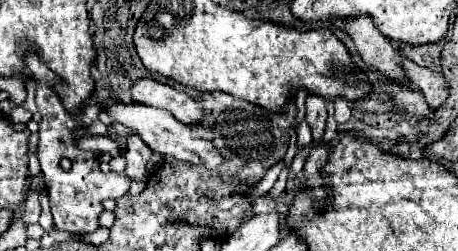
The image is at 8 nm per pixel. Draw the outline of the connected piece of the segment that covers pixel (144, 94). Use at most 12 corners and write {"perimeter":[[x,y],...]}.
{"perimeter":[[137,80],[139,104],[169,110],[183,124],[197,124],[201,102],[173,86]]}

